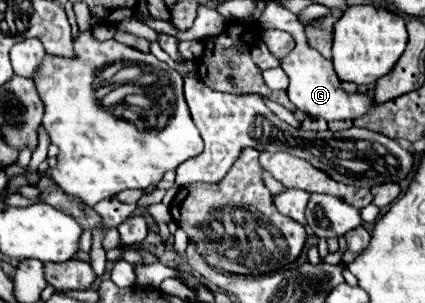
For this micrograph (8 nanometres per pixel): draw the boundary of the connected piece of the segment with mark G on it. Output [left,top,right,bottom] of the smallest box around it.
[281,23,375,121]

